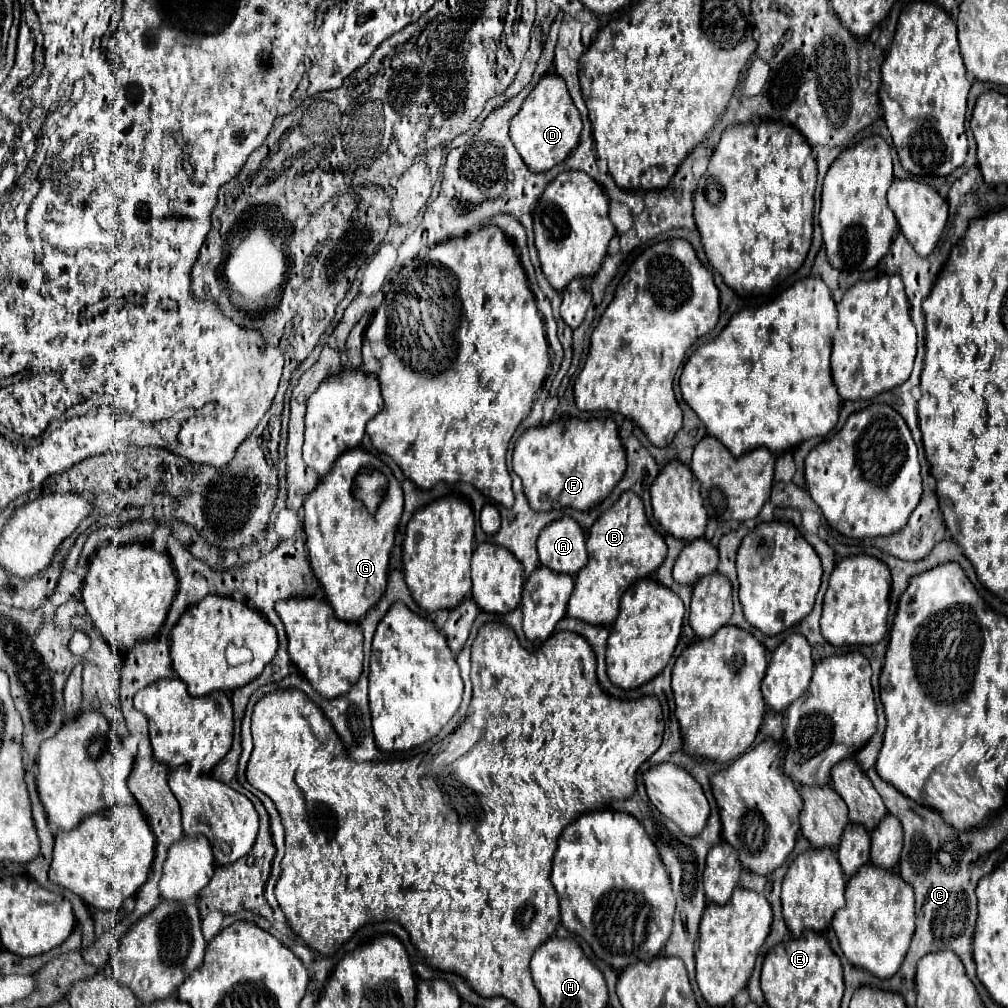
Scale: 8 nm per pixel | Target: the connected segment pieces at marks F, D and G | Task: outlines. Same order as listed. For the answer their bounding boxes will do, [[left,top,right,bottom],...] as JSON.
[[512,419,626,511],[510,75,582,173],[306,449,404,621]]

